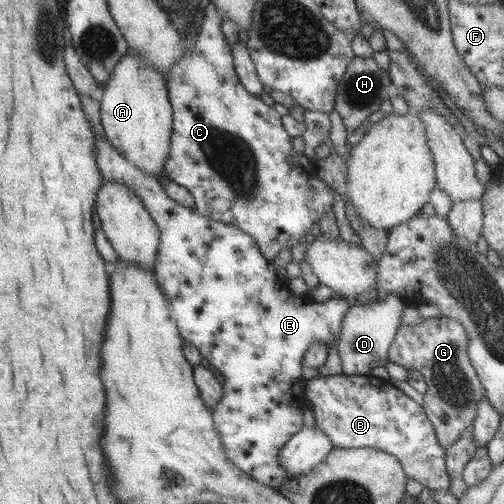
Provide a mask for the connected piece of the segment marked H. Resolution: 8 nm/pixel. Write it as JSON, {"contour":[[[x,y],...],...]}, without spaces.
{"contour":[[[355,56],[344,73],[343,80],[337,86],[334,110],[338,112],[347,132],[354,132],[364,121],[381,108],[384,101],[388,101],[392,86],[389,70],[384,70],[375,62],[374,58]]]}

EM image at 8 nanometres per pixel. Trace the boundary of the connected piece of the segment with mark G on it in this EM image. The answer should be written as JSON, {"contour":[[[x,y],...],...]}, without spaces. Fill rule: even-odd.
{"contour":[[[440,314],[424,319],[416,326],[401,324],[388,351],[389,362],[401,364],[408,370],[418,370],[424,376],[428,389],[423,407],[434,425],[438,442],[447,450],[469,426],[473,426],[479,400],[485,394],[468,354],[469,342],[462,323]]]}

